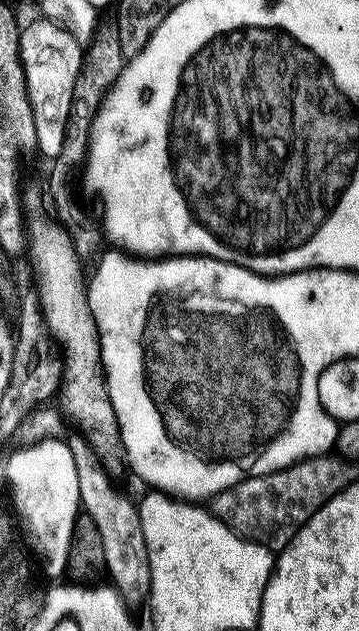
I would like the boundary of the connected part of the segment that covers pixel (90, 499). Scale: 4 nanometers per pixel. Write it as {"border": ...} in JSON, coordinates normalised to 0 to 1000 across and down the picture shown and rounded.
{"border":[[[198,685],[198,693],[187,691],[181,700],[201,715],[201,729],[212,732],[212,761],[223,765],[223,802],[226,811],[256,816],[256,829],[267,829],[279,842],[279,861],[290,861],[290,886],[295,887],[292,906],[306,908],[304,926],[326,933],[340,951],[370,956],[409,945],[418,935],[418,894],[412,892],[412,867],[401,861],[401,842],[390,837],[390,816],[384,802],[368,792],[359,794],[334,777],[318,770],[312,758],[295,751],[295,743],[284,739],[287,726],[240,700],[226,686]]]}

